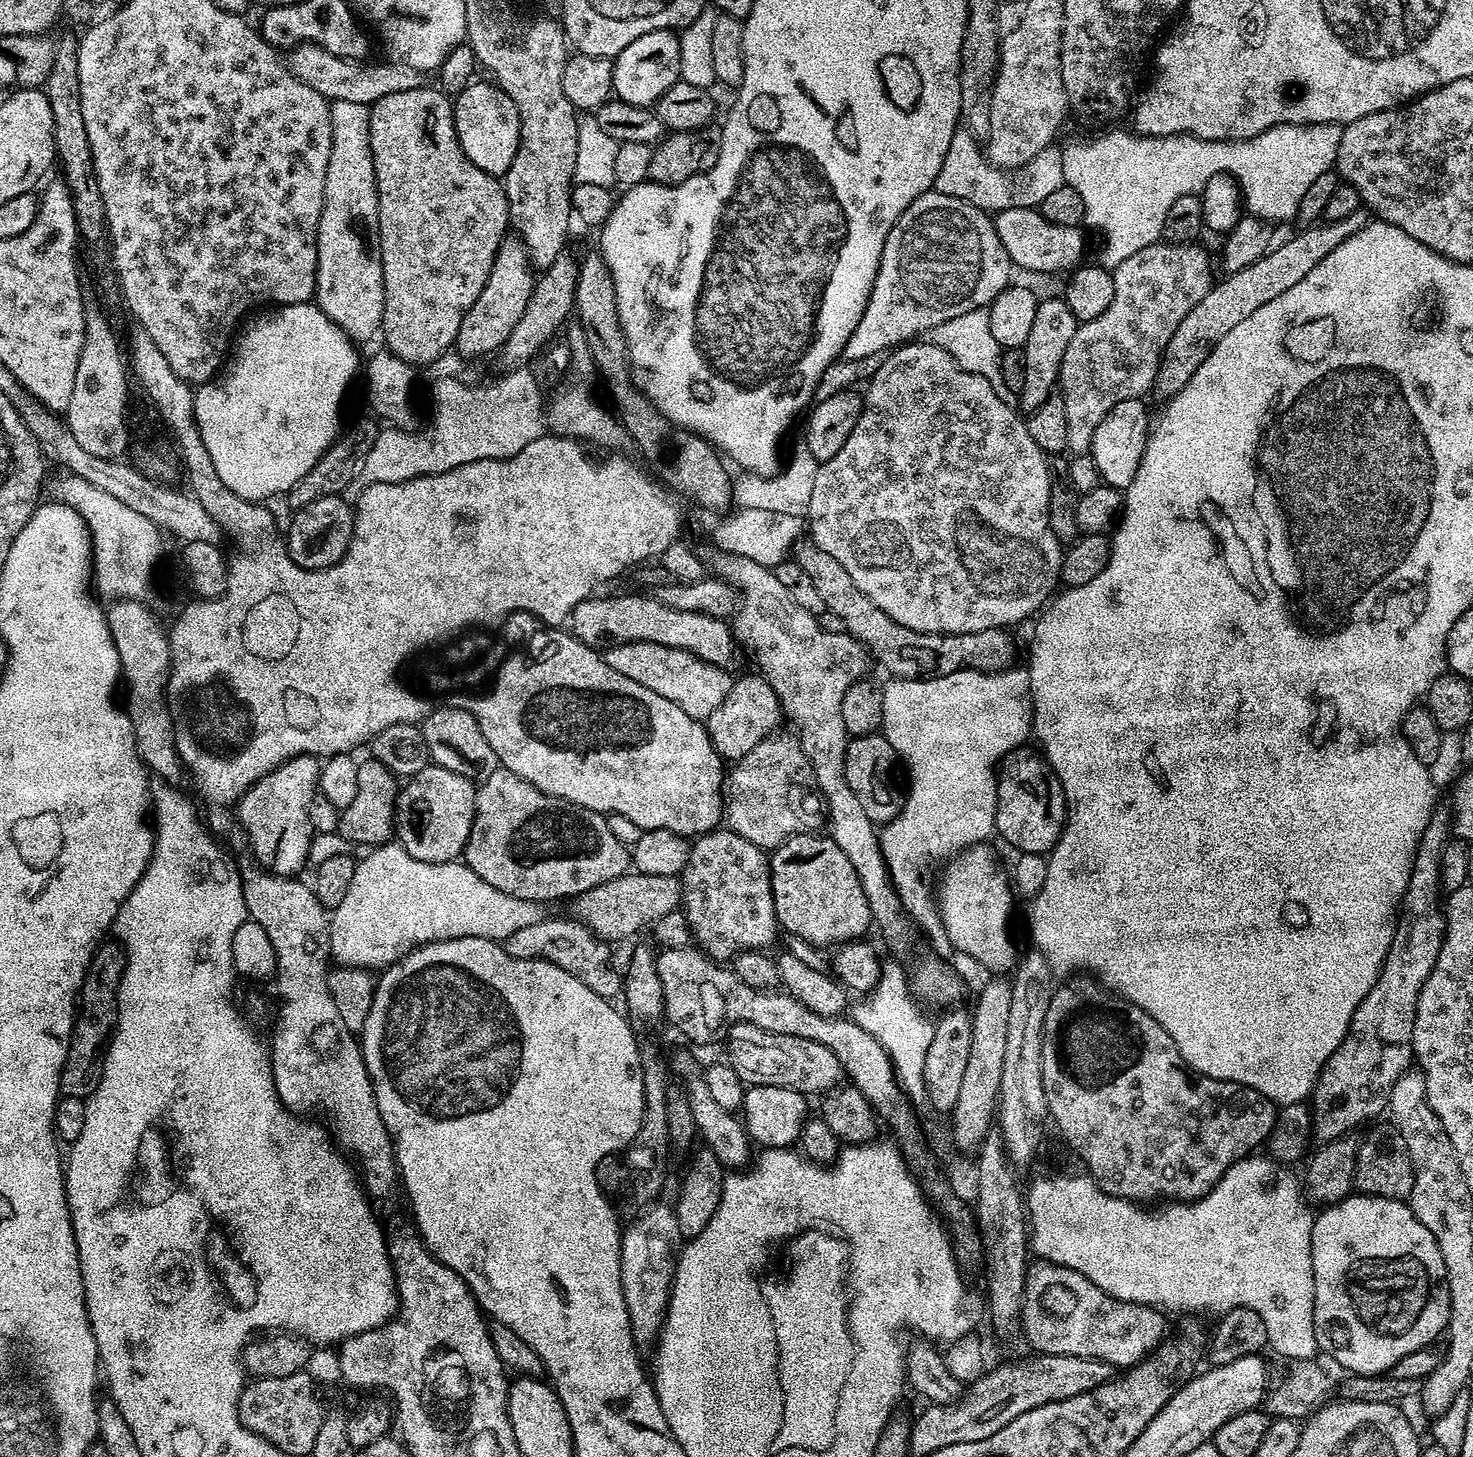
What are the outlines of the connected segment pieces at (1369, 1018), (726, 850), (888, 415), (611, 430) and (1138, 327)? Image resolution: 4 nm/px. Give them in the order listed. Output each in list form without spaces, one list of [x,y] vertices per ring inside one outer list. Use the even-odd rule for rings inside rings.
[[[1438,806],[1438,807],[1434,808],[1433,811],[1432,811],[1432,816],[1430,818],[1430,822],[1427,823],[1426,830],[1423,831],[1423,836],[1422,836],[1422,838],[1420,839],[1420,842],[1419,842],[1419,848],[1416,851],[1415,862],[1412,864],[1412,872],[1411,872],[1410,882],[1407,884],[1407,890],[1404,892],[1404,898],[1401,901],[1401,910],[1400,910],[1400,912],[1398,914],[1398,919],[1397,919],[1397,925],[1396,925],[1396,930],[1395,930],[1394,938],[1391,940],[1390,950],[1387,951],[1387,956],[1384,959],[1383,966],[1380,968],[1379,977],[1376,980],[1374,987],[1371,988],[1371,990],[1368,993],[1368,995],[1366,996],[1366,998],[1364,998],[1362,1000],[1362,1002],[1359,1003],[1358,1008],[1354,1012],[1354,1018],[1351,1019],[1351,1025],[1348,1027],[1348,1032],[1347,1032],[1346,1038],[1344,1038],[1342,1043],[1339,1044],[1338,1050],[1336,1050],[1334,1052],[1334,1054],[1332,1054],[1330,1056],[1330,1058],[1326,1061],[1326,1063],[1324,1063],[1323,1069],[1321,1070],[1321,1072],[1319,1074],[1319,1077],[1316,1080],[1316,1089],[1313,1090],[1312,1095],[1310,1097],[1310,1107],[1311,1107],[1311,1110],[1312,1110],[1312,1134],[1313,1134],[1313,1137],[1315,1137],[1315,1139],[1317,1141],[1327,1142],[1329,1140],[1337,1140],[1337,1138],[1339,1138],[1340,1136],[1346,1136],[1346,1135],[1355,1133],[1357,1131],[1355,1128],[1358,1127],[1359,1124],[1364,1124],[1365,1123],[1364,1125],[1367,1125],[1369,1122],[1372,1122],[1372,1121],[1368,1121],[1367,1122],[1367,1120],[1372,1120],[1372,1119],[1375,1118],[1375,1116],[1380,1116],[1382,1114],[1385,1115],[1386,1109],[1388,1107],[1388,1103],[1390,1102],[1390,1094],[1394,1090],[1394,1082],[1396,1082],[1398,1080],[1398,1078],[1404,1072],[1406,1072],[1408,1070],[1408,1068],[1411,1067],[1411,1064],[1413,1063],[1413,1060],[1414,1060],[1414,1057],[1413,1057],[1413,1054],[1412,1054],[1413,1030],[1414,1030],[1414,1018],[1416,1017],[1416,1014],[1417,1014],[1418,994],[1421,993],[1422,986],[1425,985],[1426,978],[1428,978],[1430,976],[1430,970],[1432,970],[1434,968],[1434,962],[1437,961],[1438,954],[1440,953],[1440,950],[1441,950],[1441,943],[1444,941],[1444,930],[1445,930],[1446,916],[1445,916],[1445,913],[1443,912],[1443,909],[1442,909],[1442,896],[1441,896],[1441,900],[1440,900],[1440,892],[1442,893],[1442,881],[1441,881],[1441,878],[1440,878],[1440,862],[1441,862],[1441,858],[1443,856],[1444,847],[1448,843],[1448,841],[1449,841],[1449,839],[1451,837],[1451,834],[1452,834],[1452,831],[1451,831],[1451,809],[1449,807],[1446,807],[1446,806],[1444,806],[1444,808],[1443,808],[1443,806]]]
[[[713,830],[697,836],[691,841],[688,849],[688,861],[682,873],[682,911],[684,917],[688,920],[688,925],[692,931],[692,939],[695,947],[705,952],[711,960],[717,962],[732,962],[742,952],[755,952],[757,950],[767,949],[767,944],[772,944],[776,940],[778,925],[776,922],[776,911],[774,910],[774,894],[772,893],[772,865],[770,856],[765,849],[754,846],[754,842],[746,842],[737,832],[731,830]]]
[[[922,342],[903,343],[899,347],[892,348],[881,359],[878,370],[871,380],[867,381],[868,393],[865,391],[862,396],[864,408],[860,412],[854,430],[850,430],[850,438],[846,438],[846,446],[842,446],[842,450],[838,450],[838,454],[834,454],[834,458],[823,461],[817,467],[816,477],[814,478],[814,491],[810,494],[810,506],[806,513],[806,528],[807,531],[808,528],[812,531],[809,532],[810,539],[819,548],[826,550],[826,554],[831,554],[845,568],[846,574],[850,574],[850,578],[854,578],[854,586],[858,586],[858,590],[862,590],[862,594],[866,594],[866,598],[870,598],[879,608],[886,610],[886,614],[890,614],[890,618],[894,618],[894,622],[902,622],[902,626],[910,626],[910,630],[915,632],[941,632],[942,634],[970,634],[971,632],[990,630],[991,628],[1008,630],[1013,627],[1011,624],[1016,624],[1019,620],[1026,619],[1027,616],[1029,618],[1035,617],[1049,603],[1050,597],[1057,591],[1056,584],[1058,585],[1060,580],[1062,543],[1055,536],[1048,521],[1051,486],[1051,475],[1048,473],[1049,457],[1040,449],[1038,442],[1034,442],[1034,438],[1030,438],[1030,430],[1025,417],[1009,401],[998,398],[998,394],[994,394],[994,386],[990,386],[990,382],[986,382],[986,378],[982,378],[978,374],[970,374],[970,370],[962,370],[962,366],[958,366],[958,362],[954,362],[954,358],[950,358],[950,354],[946,354],[937,344],[931,342],[918,343]]]
[[[579,326],[569,327],[568,332],[568,348],[566,347],[567,355],[570,357],[570,366],[572,362],[572,373],[564,380],[564,385],[553,394],[552,397],[547,397],[546,400],[546,424],[555,435],[563,437],[568,436],[571,440],[579,440],[587,442],[589,445],[597,444],[600,448],[608,448],[609,453],[612,454],[628,454],[633,451],[634,445],[632,443],[632,435],[624,428],[619,419],[611,411],[608,412],[602,405],[596,401],[596,396],[592,393],[592,388],[588,385],[588,375],[593,375],[594,365],[592,363],[592,355],[590,354],[590,346],[586,342],[584,332]]]
[[[1157,242],[1130,254],[1112,272],[1114,302],[1110,302],[1106,314],[1083,321],[1070,338],[1058,381],[1066,406],[1069,453],[1084,454],[1091,449],[1098,422],[1118,402],[1139,400],[1155,389],[1166,342],[1170,342],[1182,318],[1206,298],[1214,283],[1212,260],[1198,245]]]

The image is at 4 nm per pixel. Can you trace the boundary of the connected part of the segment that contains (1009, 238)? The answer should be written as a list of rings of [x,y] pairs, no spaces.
[[[1036,208],[1003,209],[992,216],[992,222],[999,241],[1017,269],[1025,268],[1028,272],[1060,272],[1063,268],[1075,269],[1085,259],[1081,229],[1074,225],[1056,225]]]

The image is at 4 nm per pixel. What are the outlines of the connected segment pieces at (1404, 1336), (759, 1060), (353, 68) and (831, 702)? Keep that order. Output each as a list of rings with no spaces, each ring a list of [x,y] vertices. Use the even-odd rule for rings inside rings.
[[[1353,1194],[1353,1195],[1350,1195],[1350,1196],[1348,1196],[1348,1197],[1346,1197],[1346,1199],[1345,1199],[1345,1200],[1339,1200],[1339,1202],[1337,1202],[1337,1204],[1329,1204],[1329,1205],[1327,1205],[1327,1207],[1325,1207],[1325,1208],[1324,1208],[1324,1209],[1323,1209],[1323,1211],[1321,1211],[1321,1212],[1324,1212],[1324,1213],[1322,1213],[1322,1214],[1321,1214],[1321,1216],[1320,1216],[1320,1213],[1319,1213],[1319,1215],[1317,1215],[1317,1216],[1316,1216],[1316,1217],[1315,1217],[1315,1219],[1313,1219],[1313,1222],[1312,1222],[1312,1265],[1313,1265],[1313,1266],[1314,1266],[1314,1334],[1315,1334],[1315,1335],[1316,1335],[1316,1347],[1317,1347],[1317,1349],[1319,1349],[1319,1351],[1320,1351],[1320,1352],[1321,1352],[1321,1353],[1323,1353],[1323,1352],[1325,1352],[1325,1354],[1326,1354],[1326,1355],[1328,1355],[1328,1356],[1329,1356],[1329,1358],[1330,1358],[1330,1359],[1332,1359],[1332,1360],[1337,1360],[1337,1362],[1338,1362],[1338,1363],[1340,1363],[1340,1364],[1341,1364],[1341,1366],[1342,1366],[1342,1367],[1344,1367],[1344,1368],[1345,1368],[1345,1370],[1346,1370],[1346,1371],[1345,1371],[1345,1373],[1348,1373],[1348,1374],[1355,1374],[1355,1375],[1358,1375],[1358,1376],[1378,1376],[1378,1375],[1381,1375],[1381,1374],[1388,1374],[1388,1373],[1391,1373],[1391,1370],[1392,1370],[1392,1368],[1393,1368],[1393,1367],[1394,1367],[1394,1366],[1395,1366],[1395,1365],[1396,1365],[1396,1363],[1397,1363],[1397,1362],[1398,1362],[1398,1358],[1406,1358],[1406,1354],[1414,1354],[1414,1350],[1418,1350],[1418,1349],[1419,1349],[1419,1348],[1427,1348],[1427,1347],[1429,1347],[1429,1345],[1431,1345],[1431,1344],[1432,1344],[1432,1343],[1433,1343],[1433,1341],[1435,1341],[1435,1340],[1432,1340],[1432,1339],[1434,1339],[1434,1338],[1435,1338],[1435,1336],[1436,1336],[1436,1335],[1438,1335],[1438,1334],[1439,1334],[1439,1332],[1440,1332],[1440,1335],[1441,1335],[1441,1333],[1443,1333],[1443,1332],[1444,1332],[1444,1331],[1445,1331],[1445,1329],[1447,1329],[1447,1326],[1448,1326],[1448,1315],[1449,1315],[1449,1314],[1450,1314],[1450,1298],[1449,1298],[1449,1297],[1448,1297],[1448,1275],[1447,1275],[1447,1274],[1446,1274],[1446,1266],[1445,1266],[1445,1265],[1444,1265],[1444,1263],[1443,1263],[1443,1262],[1442,1262],[1442,1250],[1438,1250],[1438,1242],[1434,1242],[1434,1234],[1430,1234],[1430,1230],[1426,1230],[1426,1226],[1422,1226],[1422,1222],[1418,1222],[1418,1218],[1417,1218],[1417,1217],[1416,1217],[1416,1215],[1415,1215],[1415,1214],[1414,1214],[1414,1213],[1413,1213],[1413,1212],[1412,1212],[1412,1210],[1411,1210],[1411,1207],[1409,1207],[1409,1205],[1408,1205],[1408,1204],[1407,1204],[1407,1203],[1405,1203],[1405,1201],[1403,1201],[1403,1200],[1391,1200],[1391,1199],[1390,1199],[1390,1198],[1382,1198],[1382,1197],[1381,1197],[1381,1196],[1366,1196],[1366,1195],[1363,1195],[1363,1194]]]
[[[736,1024],[728,1031],[727,1063],[744,1080],[745,1085],[780,1085],[796,1089],[805,1096],[831,1091],[845,1079],[843,1066],[833,1052],[806,1038],[790,1038],[790,1034],[770,1034],[758,1026]]]
[[[298,44],[291,49],[292,60],[287,61],[288,69],[306,86],[318,90],[324,99],[331,102],[358,102],[371,105],[378,102],[386,94],[398,94],[401,90],[414,90],[425,87],[425,73],[414,70],[412,66],[406,66],[399,62],[387,62],[388,64],[368,64],[361,60],[346,60],[341,56],[330,54],[328,50],[317,44]]]
[[[717,551],[715,555],[711,575],[733,584],[742,601],[730,620],[736,643],[743,651],[745,648],[752,652],[760,667],[757,668],[759,675],[768,681],[780,700],[787,723],[789,720],[796,727],[794,735],[814,770],[824,800],[827,835],[832,837],[838,850],[846,854],[850,866],[854,866],[854,874],[858,874],[858,882],[862,882],[862,890],[866,890],[866,902],[870,902],[875,927],[880,927],[881,934],[900,948],[912,940],[908,933],[910,920],[892,885],[877,825],[866,818],[866,810],[862,810],[854,790],[850,790],[850,782],[846,782],[846,750],[850,737],[846,722],[842,722],[842,698],[854,682],[869,675],[868,649],[845,631],[827,633],[813,613],[802,610],[802,606],[786,594],[773,569],[728,552]]]

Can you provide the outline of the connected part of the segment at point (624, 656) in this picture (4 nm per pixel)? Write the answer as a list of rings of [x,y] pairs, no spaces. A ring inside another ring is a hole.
[[[650,642],[618,644],[607,649],[603,658],[610,666],[614,666],[614,670],[618,670],[618,674],[626,674],[626,678],[646,686],[646,690],[662,694],[662,698],[674,702],[674,706],[682,706],[682,710],[686,710],[690,718],[701,722],[707,721],[708,716],[722,706],[726,694],[730,694],[730,686],[734,679],[731,671],[702,662],[694,654]]]

